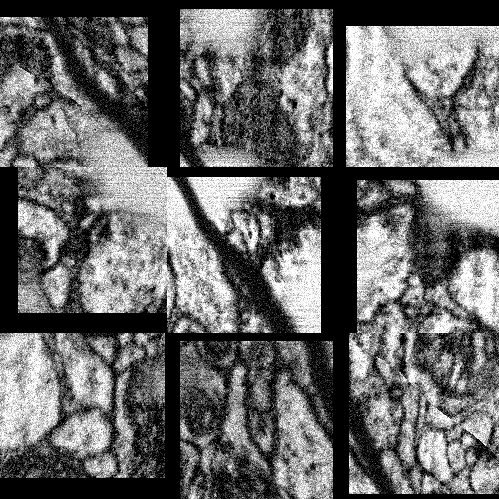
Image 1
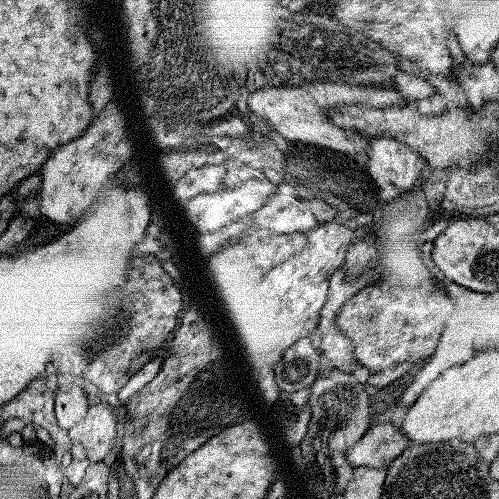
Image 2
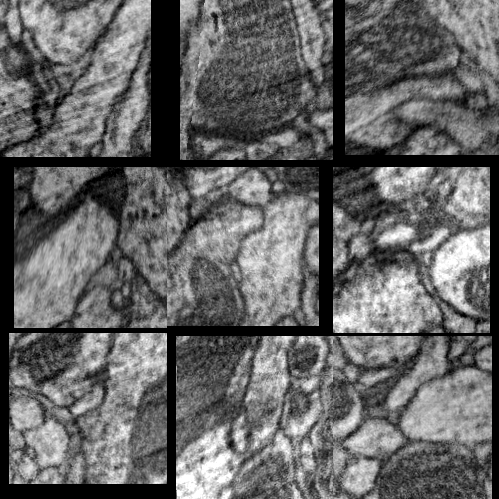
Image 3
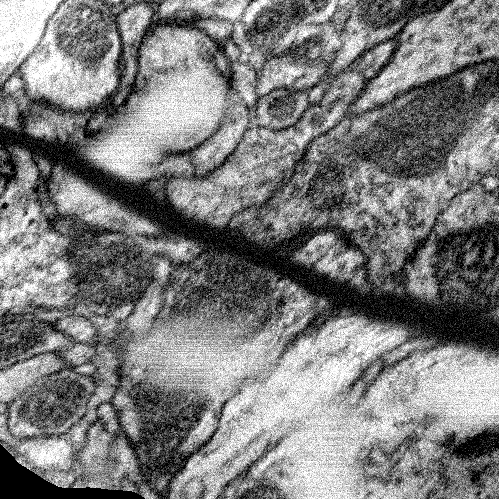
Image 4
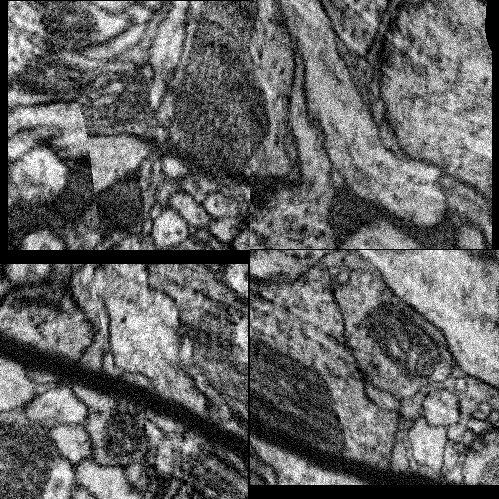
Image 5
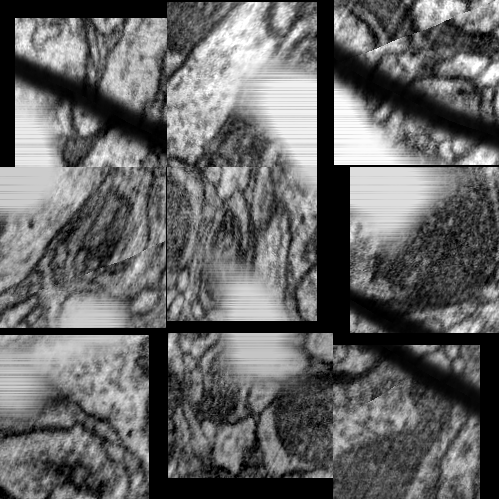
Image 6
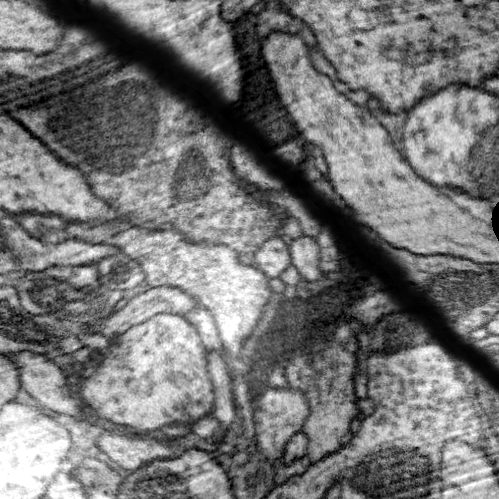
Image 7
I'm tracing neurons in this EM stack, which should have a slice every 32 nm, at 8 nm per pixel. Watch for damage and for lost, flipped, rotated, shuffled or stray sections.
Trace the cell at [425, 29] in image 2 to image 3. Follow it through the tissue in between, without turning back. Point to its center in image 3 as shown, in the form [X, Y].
[473, 7]

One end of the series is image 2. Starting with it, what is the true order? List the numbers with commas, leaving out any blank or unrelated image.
2, 3, 5, 6, 4, 1, 7

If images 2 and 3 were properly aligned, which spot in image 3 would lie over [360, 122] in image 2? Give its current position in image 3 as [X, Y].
[409, 116]

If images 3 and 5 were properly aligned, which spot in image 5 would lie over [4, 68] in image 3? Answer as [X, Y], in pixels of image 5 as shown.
[406, 58]

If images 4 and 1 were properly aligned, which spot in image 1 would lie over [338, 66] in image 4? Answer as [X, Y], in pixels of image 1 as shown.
[237, 413]

